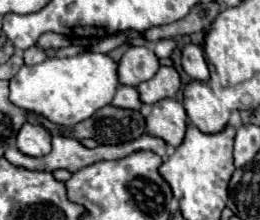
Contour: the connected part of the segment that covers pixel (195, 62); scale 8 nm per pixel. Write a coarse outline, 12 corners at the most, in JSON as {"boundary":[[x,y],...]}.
{"boundary":[[199,45],[181,49],[181,65],[191,79],[209,79]]}

